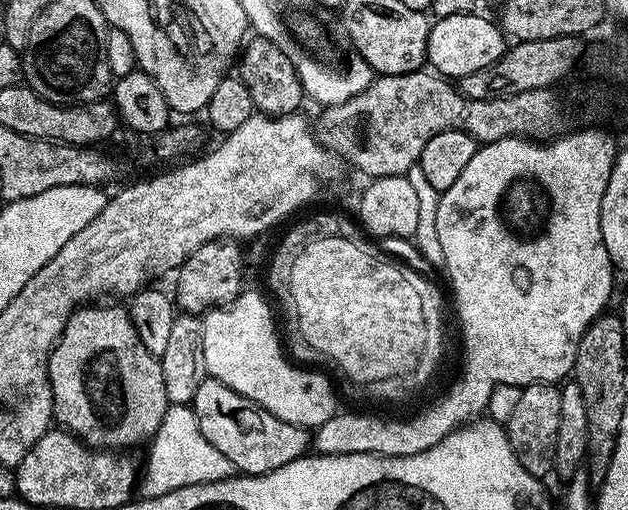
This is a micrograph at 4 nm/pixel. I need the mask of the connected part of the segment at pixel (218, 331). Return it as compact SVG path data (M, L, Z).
M241 292L228 305L207 311L202 319L205 328L202 352L205 354L205 368L211 377L217 378L234 392L258 404L266 412L278 416L278 420L286 420L286 424L315 428L326 424L326 420L337 414L336 390L332 387L331 380L326 375L312 370L316 368L301 368L289 361L278 333L277 319L272 319L272 310L262 295Z

